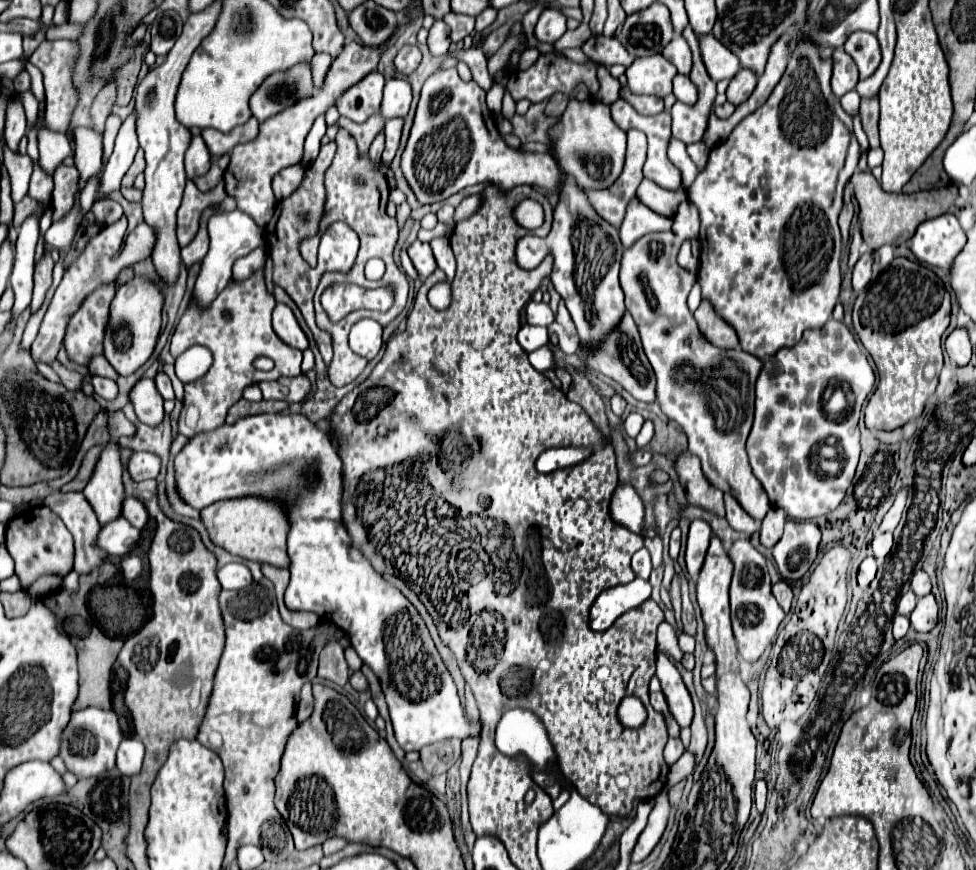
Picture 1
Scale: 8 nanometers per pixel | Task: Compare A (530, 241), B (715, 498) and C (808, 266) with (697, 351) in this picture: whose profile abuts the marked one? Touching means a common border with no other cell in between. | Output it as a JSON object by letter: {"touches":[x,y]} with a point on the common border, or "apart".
{"A":{"touches":[619,239]},"B":{"touches":[704,473]},"C":{"touches":[697,211]}}

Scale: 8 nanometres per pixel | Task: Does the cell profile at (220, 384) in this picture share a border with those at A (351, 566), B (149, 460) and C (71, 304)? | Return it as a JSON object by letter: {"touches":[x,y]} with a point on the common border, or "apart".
{"A":{"touches":[207,431]},"B":"apart","C":"apart"}

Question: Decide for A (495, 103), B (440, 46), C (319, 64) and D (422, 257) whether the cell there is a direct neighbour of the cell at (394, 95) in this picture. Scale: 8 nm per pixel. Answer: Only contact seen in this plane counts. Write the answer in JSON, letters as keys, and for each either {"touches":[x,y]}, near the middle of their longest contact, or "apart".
{"A":"apart","B":"apart","C":"apart","D":"apart"}

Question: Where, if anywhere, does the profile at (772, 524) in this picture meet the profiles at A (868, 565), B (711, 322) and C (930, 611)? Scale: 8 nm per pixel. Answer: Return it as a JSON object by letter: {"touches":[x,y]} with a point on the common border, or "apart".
{"A":"apart","B":"apart","C":"apart"}

